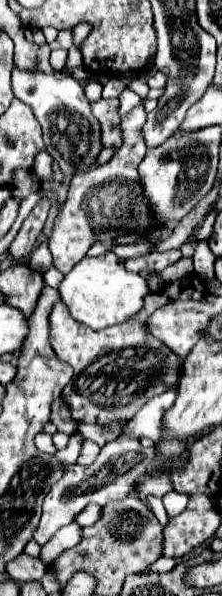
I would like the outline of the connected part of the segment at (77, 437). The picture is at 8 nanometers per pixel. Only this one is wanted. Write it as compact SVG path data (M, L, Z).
M74 432L74 434L70 436L70 442L68 442L68 446L66 446L66 448L62 450L59 450L56 453L57 459L64 466L75 463L76 458L78 458L78 454L80 454L80 448L82 448L82 442L84 442L82 434L80 434L80 432Z

